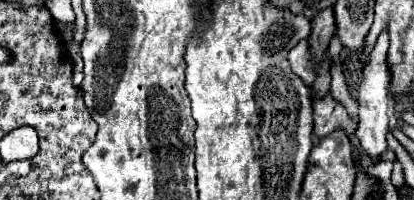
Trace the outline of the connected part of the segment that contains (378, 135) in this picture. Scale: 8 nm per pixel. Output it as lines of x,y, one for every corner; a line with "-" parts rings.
382,33
376,41
374,51
368,55
368,63
364,67
364,81
358,87
358,119
360,125
356,129
356,137
360,139
362,149
368,157
378,163
382,153
388,149
388,111
390,111
390,73
386,67
386,51
388,51
388,35

